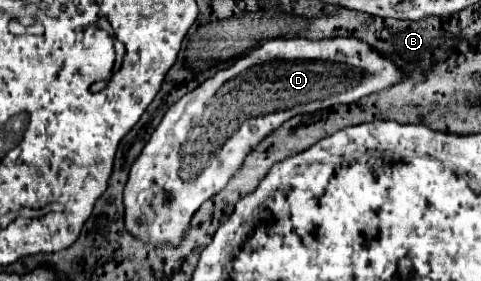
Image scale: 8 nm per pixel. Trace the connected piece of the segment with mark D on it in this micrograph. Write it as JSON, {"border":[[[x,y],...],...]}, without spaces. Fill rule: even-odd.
{"border":[[[280,37],[266,41],[258,49],[252,49],[250,53],[238,57],[228,69],[216,71],[200,87],[186,93],[166,111],[164,119],[160,121],[130,169],[130,179],[124,189],[126,229],[144,243],[178,245],[188,231],[194,211],[198,211],[204,201],[214,197],[232,179],[232,175],[242,167],[248,153],[270,131],[298,113],[312,113],[316,109],[338,103],[354,103],[364,95],[386,89],[388,83],[396,85],[402,77],[404,71],[400,71],[388,57],[372,51],[364,41],[354,37],[336,37],[322,41]],[[198,127],[206,129],[206,137],[202,137],[202,133],[194,133],[194,137],[188,137],[190,131]]]}

